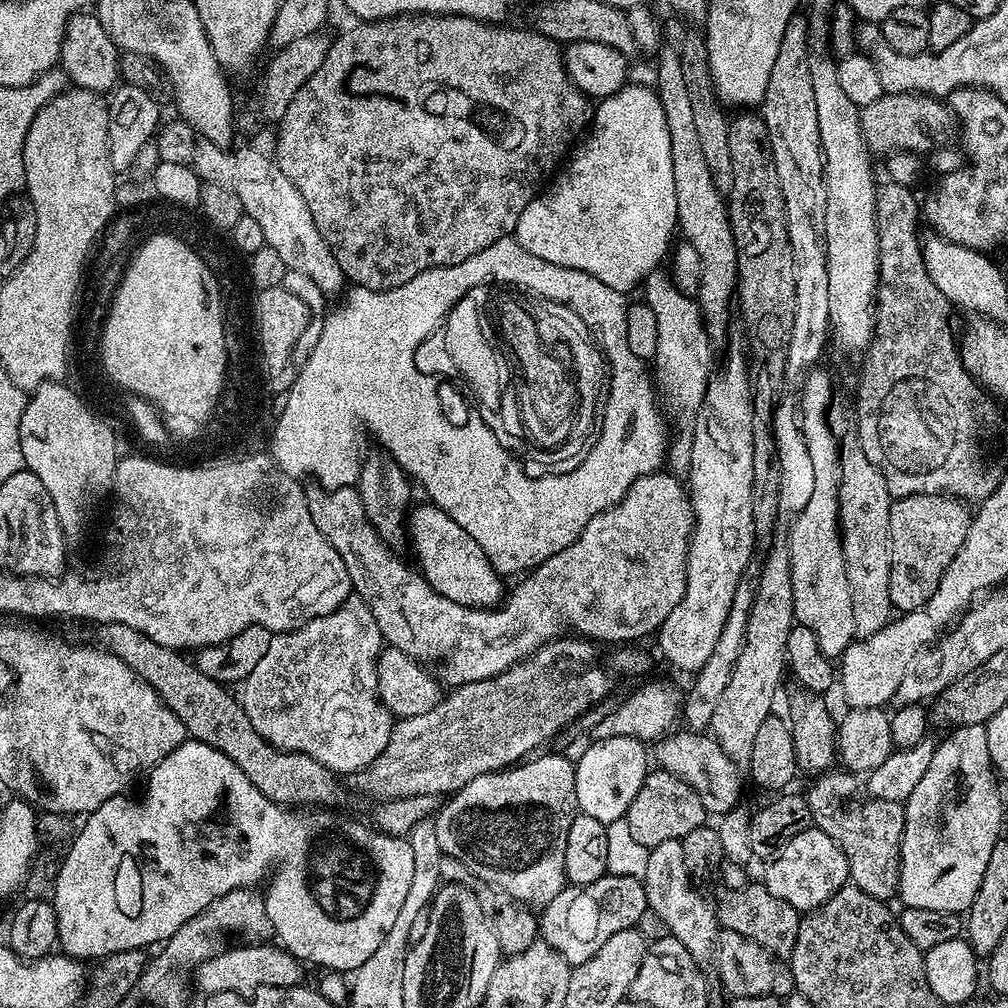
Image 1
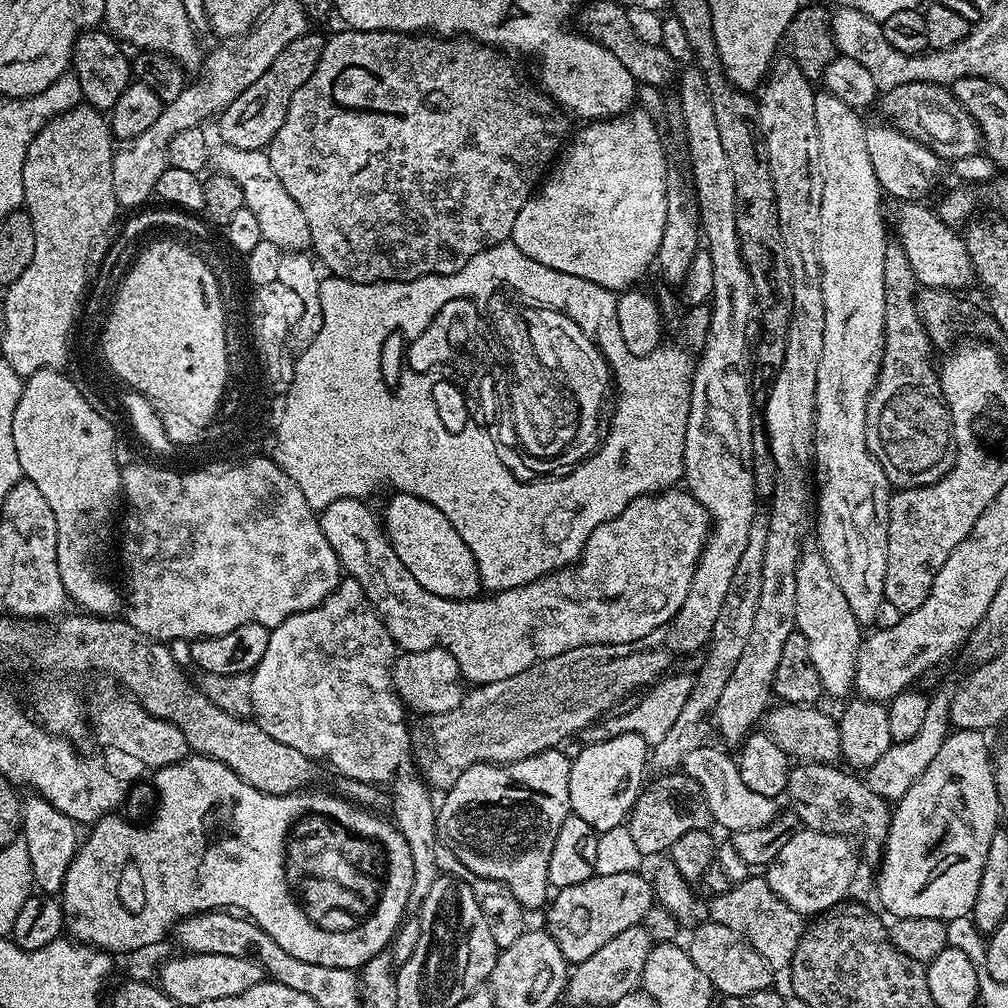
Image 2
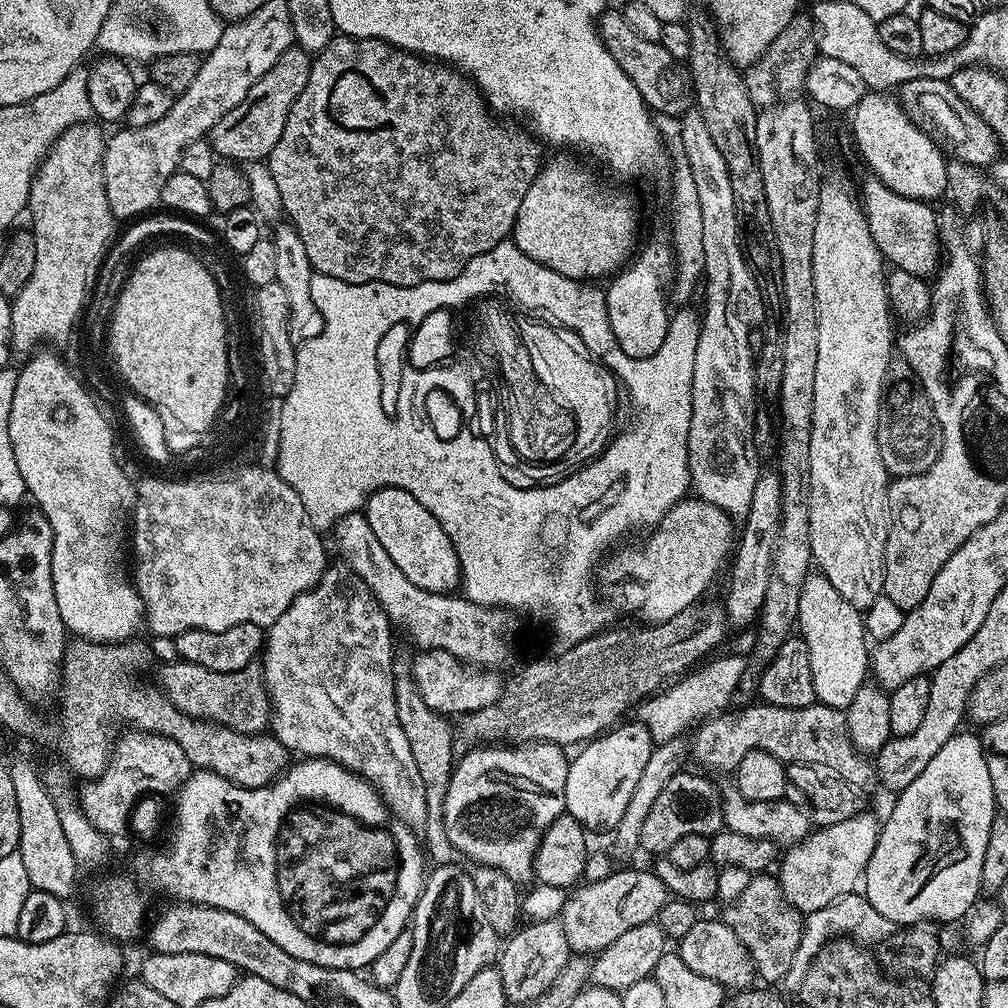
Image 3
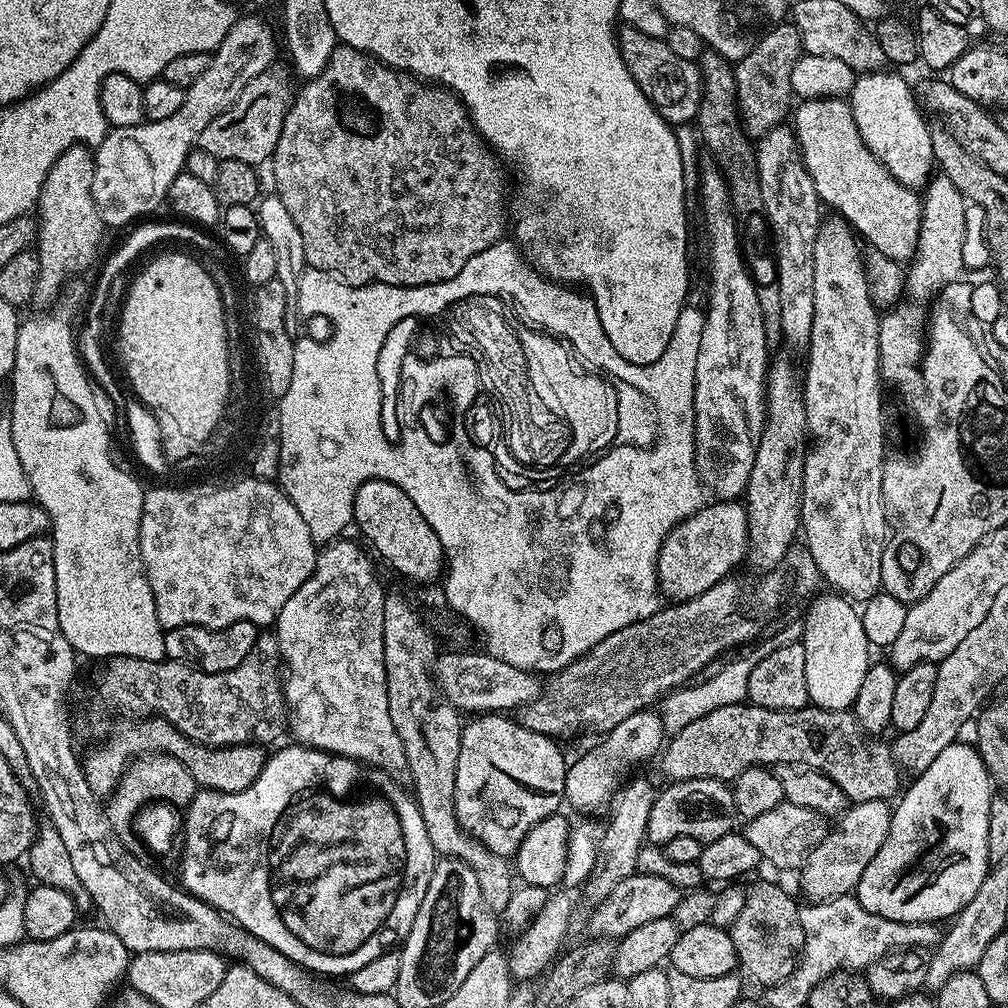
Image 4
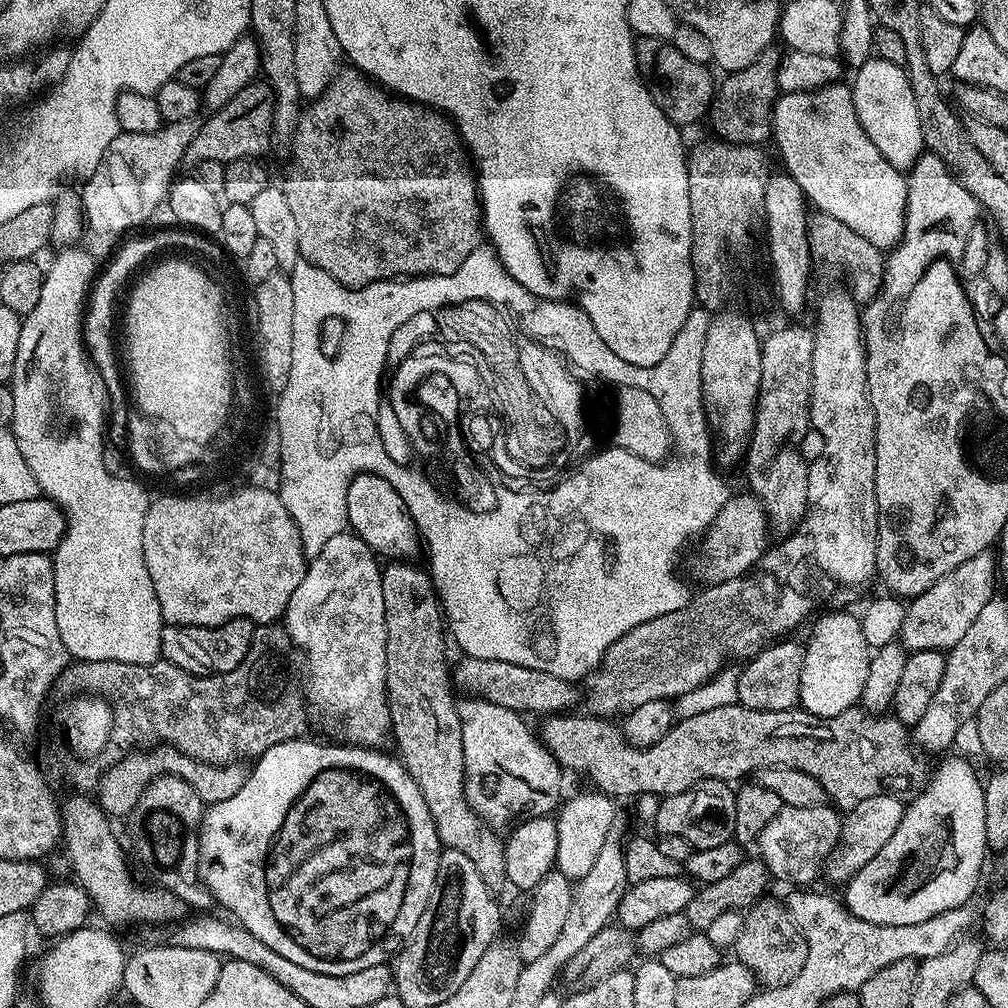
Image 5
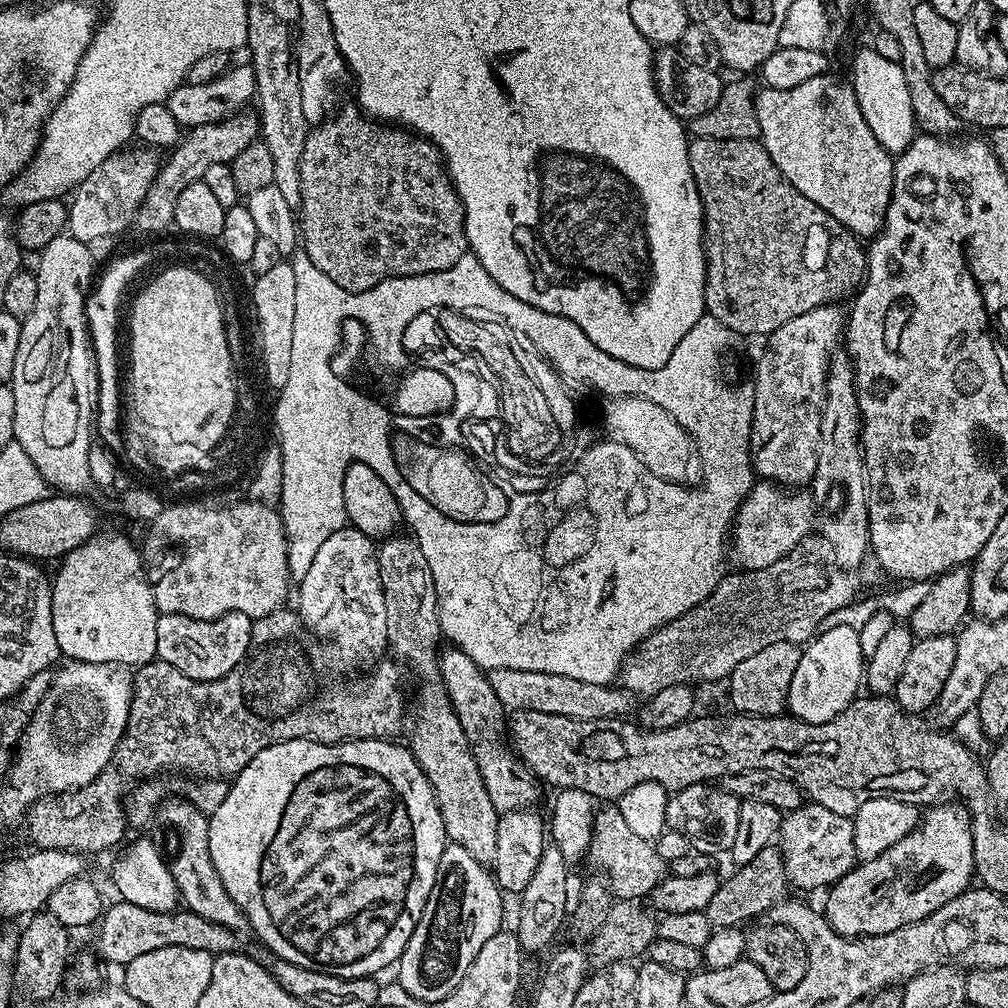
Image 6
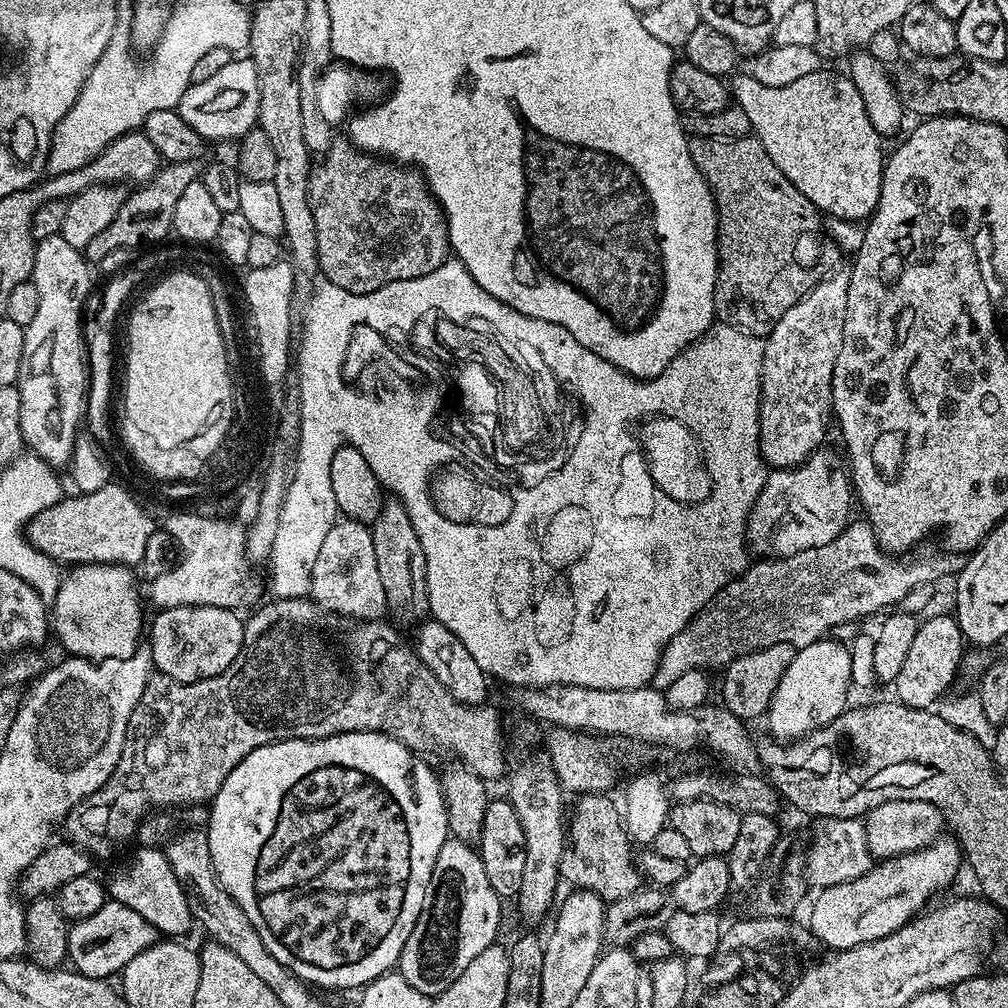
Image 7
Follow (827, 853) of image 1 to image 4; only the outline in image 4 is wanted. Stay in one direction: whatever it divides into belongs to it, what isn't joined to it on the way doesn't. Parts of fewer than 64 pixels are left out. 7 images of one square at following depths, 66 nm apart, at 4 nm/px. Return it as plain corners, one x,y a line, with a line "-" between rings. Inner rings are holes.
887,800
853,803
845,808
824,841
813,848
799,869
800,888
808,895
807,899
819,902
855,893
862,870
870,866
870,858
874,858
882,842
886,842
891,821
892,808

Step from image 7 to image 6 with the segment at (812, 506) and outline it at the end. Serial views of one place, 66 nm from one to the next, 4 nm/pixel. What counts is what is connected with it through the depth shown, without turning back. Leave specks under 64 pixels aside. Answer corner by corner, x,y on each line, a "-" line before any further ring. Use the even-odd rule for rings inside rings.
771,482
753,483
746,498
741,502
740,509
736,511
736,517
732,519
730,533
730,556
737,560
743,571
762,570
762,566
774,566
774,562
781,560
783,556
793,555
796,548
812,532
812,519
816,512
812,509
812,496
808,490
789,490
779,484

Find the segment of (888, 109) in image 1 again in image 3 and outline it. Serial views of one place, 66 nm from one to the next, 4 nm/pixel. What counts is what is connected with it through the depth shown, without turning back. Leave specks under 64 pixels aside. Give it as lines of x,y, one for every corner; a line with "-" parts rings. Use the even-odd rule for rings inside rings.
914,78
900,85
898,99
901,109
909,116
914,126
925,132
941,149
944,155
954,160
961,160
981,170
1000,159
1002,145
1000,139
986,126
986,122
974,109
966,106
958,94
954,94
948,80
938,78

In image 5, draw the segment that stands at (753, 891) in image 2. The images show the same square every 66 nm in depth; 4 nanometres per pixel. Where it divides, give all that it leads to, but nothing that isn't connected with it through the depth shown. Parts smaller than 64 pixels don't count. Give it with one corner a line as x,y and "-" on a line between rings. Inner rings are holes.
761,898
744,912
742,934
734,945
735,959
747,966
756,975
764,988
786,986
798,978
802,966
806,966
806,938
788,913
787,907
776,900

